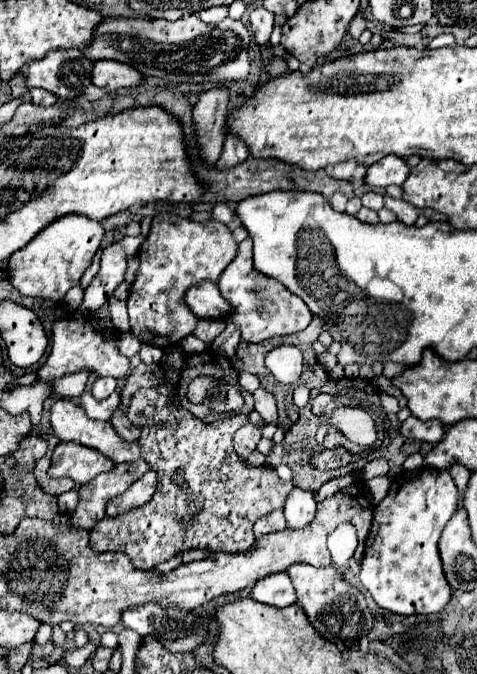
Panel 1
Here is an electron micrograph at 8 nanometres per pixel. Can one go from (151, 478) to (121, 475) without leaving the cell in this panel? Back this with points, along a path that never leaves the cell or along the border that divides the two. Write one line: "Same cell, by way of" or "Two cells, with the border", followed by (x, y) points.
Two cells, with the border (106, 516), (107, 503), (117, 497), (117, 495), (122, 495), (137, 479), (143, 477), (150, 470)

